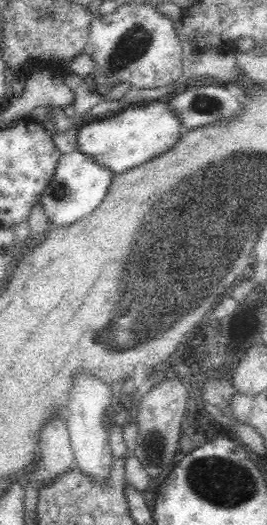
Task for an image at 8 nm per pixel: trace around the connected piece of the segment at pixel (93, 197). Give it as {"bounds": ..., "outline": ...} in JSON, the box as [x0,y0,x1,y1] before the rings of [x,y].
{"bounds":[42,150,114,226],"outline":[[[78,150],[63,154],[58,161],[56,174],[42,194],[43,208],[50,226],[66,226],[91,213],[106,198],[114,173],[98,164],[89,154]]]}

